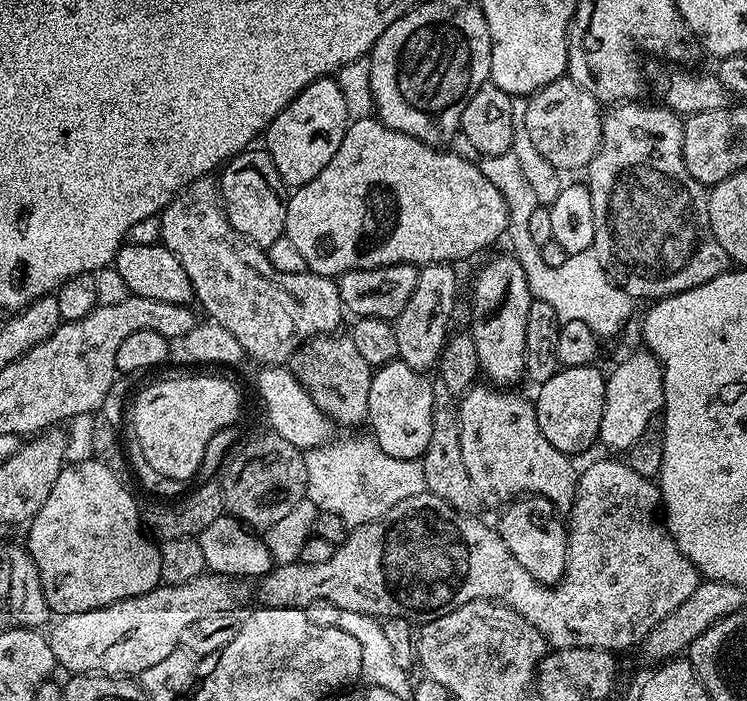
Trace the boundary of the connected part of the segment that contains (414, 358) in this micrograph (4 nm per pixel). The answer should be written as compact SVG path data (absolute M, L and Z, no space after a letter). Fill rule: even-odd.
M451 263L426 264L420 268L418 286L410 294L410 302L395 320L398 334L398 354L414 370L431 373L439 365L444 343L448 340L452 324L452 311L456 308L456 272Z

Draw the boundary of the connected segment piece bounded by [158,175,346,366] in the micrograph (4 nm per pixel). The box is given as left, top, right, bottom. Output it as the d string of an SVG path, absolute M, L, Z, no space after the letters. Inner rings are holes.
M211 175L202 176L200 179L190 182L186 187L183 188L180 193L167 204L163 212L158 217L158 223L160 223L160 236L159 239L162 244L172 251L178 258L178 262L182 264L186 274L189 275L190 282L192 283L192 295L195 303L200 303L202 307L208 311L207 315L216 324L221 324L226 330L230 330L231 334L238 340L238 343L244 351L245 357L250 361L257 360L257 365L287 365L288 360L296 353L296 349L301 344L305 344L307 340L312 340L315 336L327 336L335 333L336 328L340 324L340 319L346 316L346 309L342 298L338 294L338 286L336 280L330 276L317 276L315 272L307 270L299 270L300 272L283 272L280 268L275 268L272 265L272 260L265 249L260 248L258 245L252 243L250 239L244 236L239 230L235 229L231 225L225 216L225 211L221 204L220 189L217 181L213 179Z

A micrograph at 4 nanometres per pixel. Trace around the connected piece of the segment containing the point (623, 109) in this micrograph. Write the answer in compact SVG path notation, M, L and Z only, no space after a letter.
M620 102L603 113L602 142L598 154L594 154L587 166L586 183L590 202L594 202L592 248L602 266L631 297L657 301L710 282L710 278L729 271L730 261L716 240L700 240L702 206L707 205L708 188L686 170L682 158L681 117L667 106L644 103Z

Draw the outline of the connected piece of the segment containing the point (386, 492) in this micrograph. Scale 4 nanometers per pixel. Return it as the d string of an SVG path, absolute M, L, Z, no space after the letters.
M364 436L336 440L304 452L308 479L306 498L314 502L317 510L338 514L338 518L349 526L380 520L382 514L398 506L398 502L426 491L424 465L420 460L390 458L390 454L386 454L375 440Z

